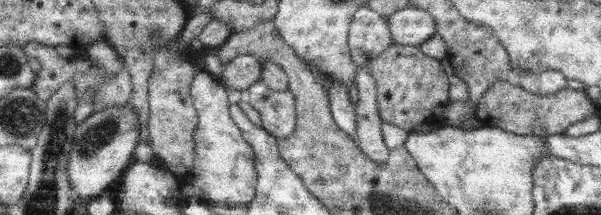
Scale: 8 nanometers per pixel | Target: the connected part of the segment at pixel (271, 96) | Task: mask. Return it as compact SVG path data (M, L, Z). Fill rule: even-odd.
M262 82L248 88L248 103L260 113L262 128L276 138L286 138L296 129L295 99L290 88L272 90Z

